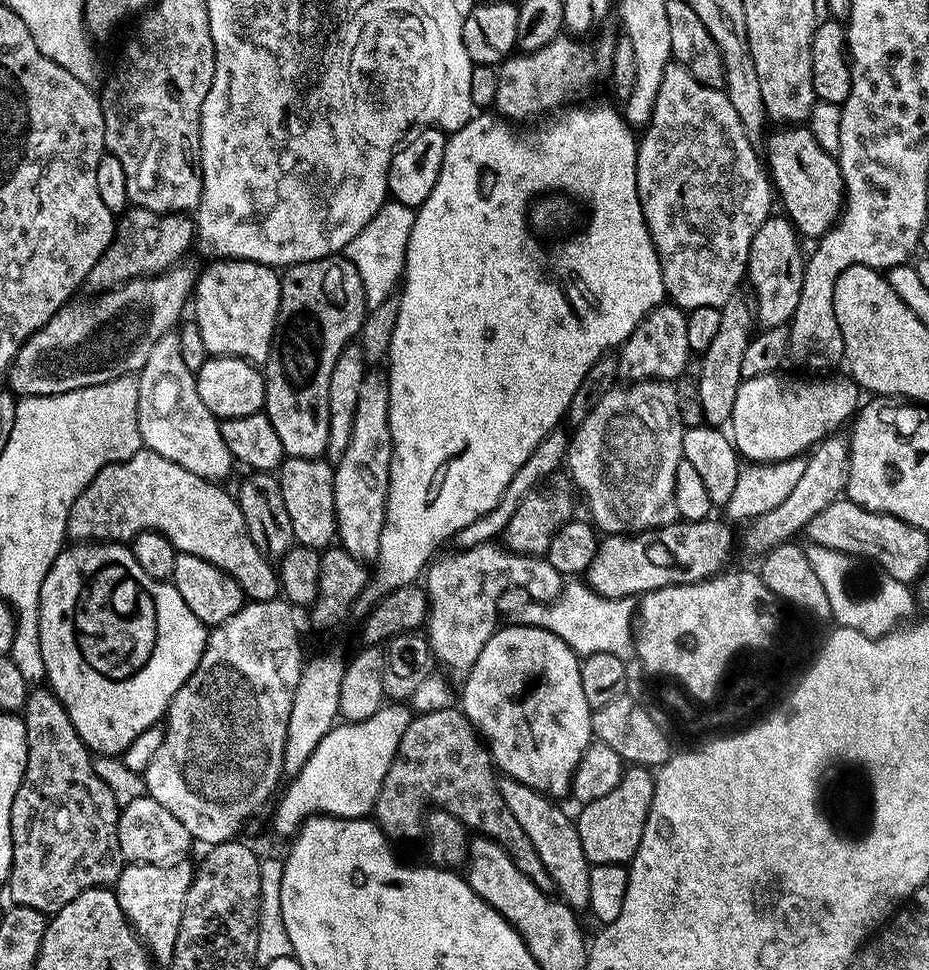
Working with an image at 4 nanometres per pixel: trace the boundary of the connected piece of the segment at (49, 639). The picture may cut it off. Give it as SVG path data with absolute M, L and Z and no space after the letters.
M76 542L71 546L65 546L58 554L58 558L54 558L54 566L50 566L46 582L42 582L40 641L47 687L60 699L66 714L70 714L70 722L74 722L74 730L78 730L85 746L101 756L119 757L130 746L130 742L134 742L134 738L142 734L142 730L161 723L174 694L178 694L178 690L188 681L190 674L194 674L204 653L208 634L209 629L198 618L194 618L190 606L182 602L182 598L177 596L176 589L170 586L169 581L152 580L150 574L146 574L134 562L129 549L116 542Z

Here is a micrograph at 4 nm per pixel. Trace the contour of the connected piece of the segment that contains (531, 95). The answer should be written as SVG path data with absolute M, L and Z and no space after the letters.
M561 34L537 52L509 55L498 68L495 111L509 122L532 122L535 121L532 120L535 116L540 116L543 112L555 113L579 101L576 99L586 95L595 84L600 84L603 80L605 83L612 74L613 37L600 36L593 44L583 44L580 40L583 39Z

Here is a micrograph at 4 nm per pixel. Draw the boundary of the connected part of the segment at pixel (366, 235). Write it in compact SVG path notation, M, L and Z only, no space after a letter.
M386 202L374 214L374 218L350 241L346 249L348 261L358 270L358 278L365 291L365 302L369 309L390 298L401 287L406 262L406 250L410 242L410 230L414 230L416 213L410 206Z

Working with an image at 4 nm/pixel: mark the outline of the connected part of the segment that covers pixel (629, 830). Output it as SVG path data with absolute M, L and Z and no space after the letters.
M639 766L625 767L622 778L610 794L598 798L598 802L590 802L579 809L580 816L575 817L578 838L582 838L582 850L586 850L588 863L593 864L623 864L627 865L634 858L638 846L642 842L642 830L646 826L646 818L650 814L650 802L654 798L655 775L647 768Z

